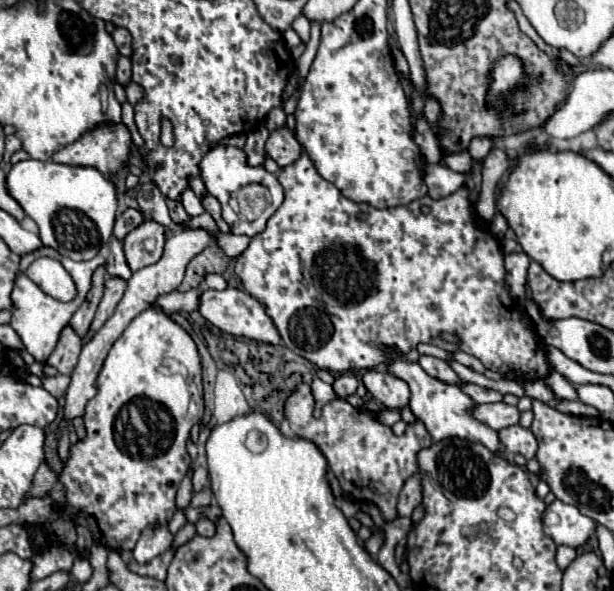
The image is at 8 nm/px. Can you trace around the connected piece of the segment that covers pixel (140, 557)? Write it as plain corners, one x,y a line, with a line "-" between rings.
163,526
147,528
141,534
141,538
139,538
139,542
131,554
137,562
149,562
151,558
169,550
171,542
173,542
173,534
169,532
169,528
163,528

